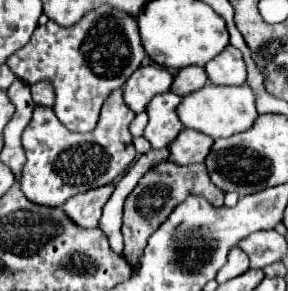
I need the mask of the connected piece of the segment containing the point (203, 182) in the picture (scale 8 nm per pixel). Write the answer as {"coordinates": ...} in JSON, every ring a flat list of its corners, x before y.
{"coordinates":[[170,161,158,163,152,167,134,187,134,191,128,195,124,203,124,225,122,225,122,235,124,235,124,255,130,263,132,269,138,267,138,259,142,257,142,251,146,247,148,237,160,227,160,223,170,215,170,211,182,203,188,195,204,195,212,205,220,207,224,199,224,191,218,191,214,183,208,177,206,165,176,165]]}

